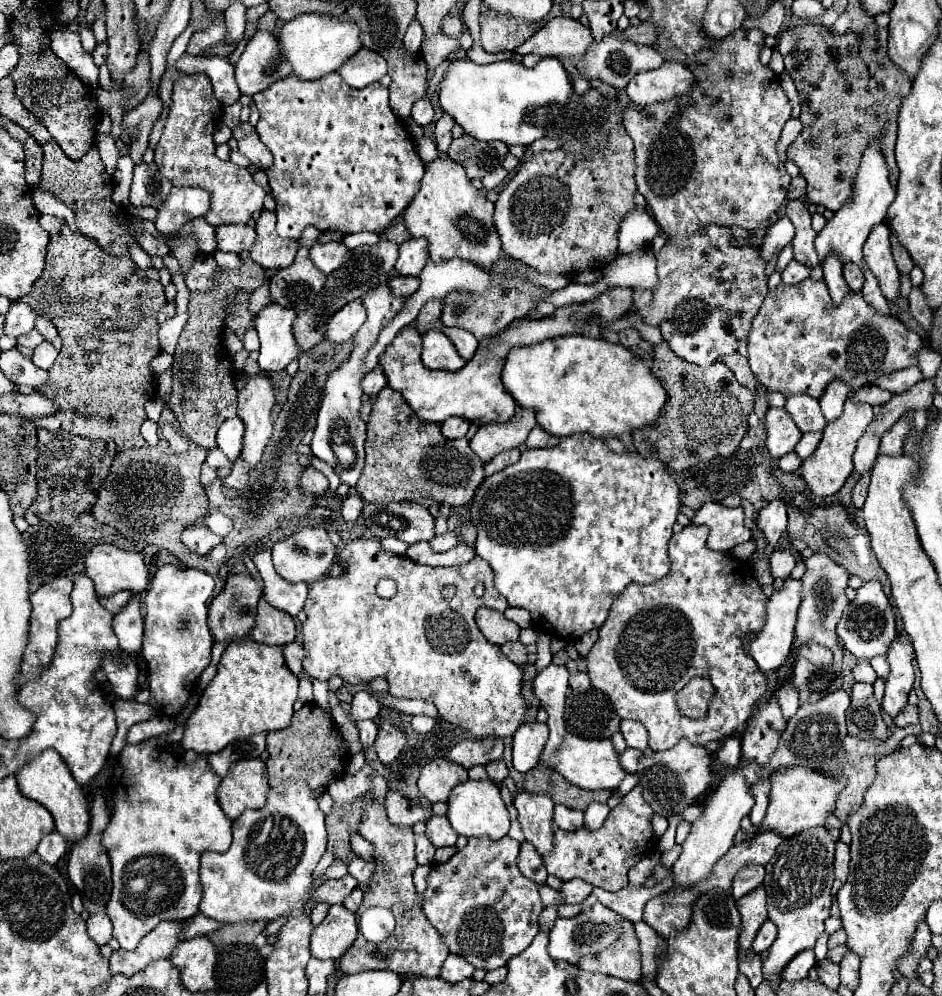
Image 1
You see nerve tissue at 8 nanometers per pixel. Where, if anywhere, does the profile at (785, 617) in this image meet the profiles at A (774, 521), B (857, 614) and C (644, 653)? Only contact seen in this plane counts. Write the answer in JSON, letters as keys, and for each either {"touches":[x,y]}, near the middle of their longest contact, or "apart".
{"A":"apart","B":"apart","C":{"touches":[755,633]}}

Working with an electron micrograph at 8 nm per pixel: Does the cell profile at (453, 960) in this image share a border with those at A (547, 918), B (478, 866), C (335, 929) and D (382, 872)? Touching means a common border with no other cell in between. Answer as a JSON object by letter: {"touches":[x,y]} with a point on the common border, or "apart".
{"A":"apart","B":{"touches":[464,958]},"C":"apart","D":{"touches":[443,964]}}

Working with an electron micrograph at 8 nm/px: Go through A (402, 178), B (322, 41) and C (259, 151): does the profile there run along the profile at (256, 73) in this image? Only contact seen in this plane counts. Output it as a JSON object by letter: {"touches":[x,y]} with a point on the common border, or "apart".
{"A":{"touches":[271,85]},"B":{"touches":[283,53]},"C":"apart"}

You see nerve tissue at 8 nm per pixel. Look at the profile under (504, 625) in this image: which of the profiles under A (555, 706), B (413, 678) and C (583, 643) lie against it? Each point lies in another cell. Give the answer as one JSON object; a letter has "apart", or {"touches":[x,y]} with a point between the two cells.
{"A":"apart","B":{"touches":[481,631]},"C":"apart"}

